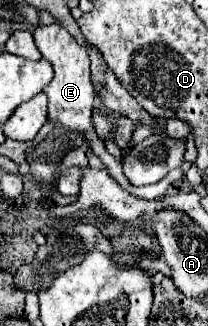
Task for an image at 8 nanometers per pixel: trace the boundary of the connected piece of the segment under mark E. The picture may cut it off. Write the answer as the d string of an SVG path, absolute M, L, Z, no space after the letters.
M51 24L51 26L41 26L35 30L35 44L41 52L41 56L53 66L53 80L45 86L45 94L49 98L49 120L63 128L63 130L71 130L81 134L85 140L89 140L91 144L91 152L95 156L99 156L103 160L103 164L109 168L111 176L115 176L118 184L134 196L147 200L159 200L165 195L168 187L175 181L184 176L184 172L180 168L170 171L163 180L156 184L135 187L129 184L126 176L123 174L122 165L117 162L117 158L113 158L107 150L105 144L101 142L101 138L97 138L97 134L93 132L93 124L91 124L91 108L95 102L95 86L91 82L91 68L89 68L89 54L85 50L85 46L77 44L77 40L59 24Z

